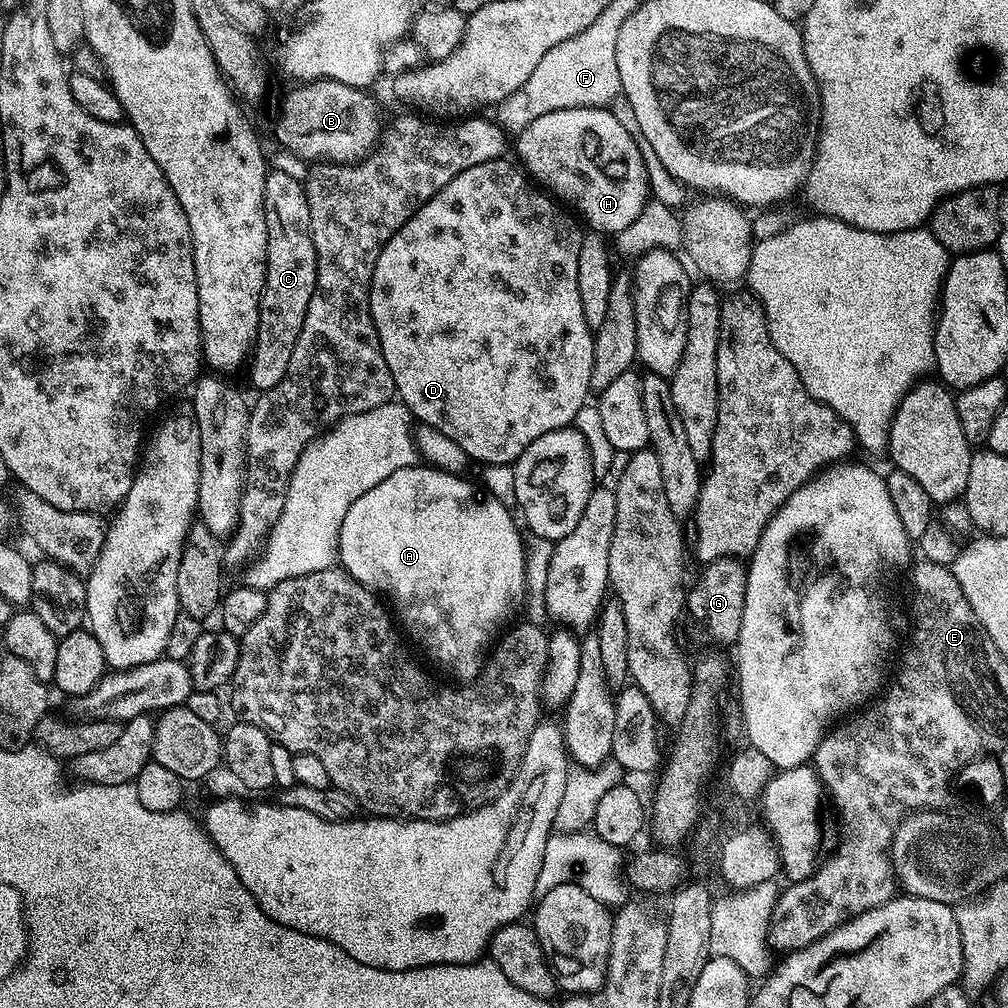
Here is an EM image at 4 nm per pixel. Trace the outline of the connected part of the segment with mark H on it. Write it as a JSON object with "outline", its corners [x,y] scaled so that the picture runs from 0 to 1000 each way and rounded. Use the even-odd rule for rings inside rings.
{"outline":[[[602,106],[563,107],[538,113],[511,139],[519,170],[568,211],[576,210],[578,221],[583,221],[588,230],[612,232],[621,228],[645,198],[637,154]]]}

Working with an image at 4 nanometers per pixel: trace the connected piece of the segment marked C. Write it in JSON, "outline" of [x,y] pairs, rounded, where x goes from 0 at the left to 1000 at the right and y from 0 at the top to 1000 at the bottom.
{"outline":[[[269,170],[264,177],[262,189],[264,212],[264,276],[258,293],[258,318],[254,328],[254,340],[250,342],[245,358],[246,377],[255,390],[276,383],[288,363],[288,351],[292,351],[292,339],[300,331],[300,319],[304,319],[304,308],[313,287],[313,253],[308,228],[308,204],[302,191],[302,183],[292,179],[284,171]]]}

